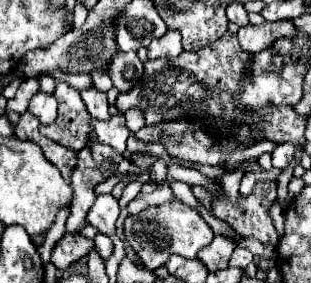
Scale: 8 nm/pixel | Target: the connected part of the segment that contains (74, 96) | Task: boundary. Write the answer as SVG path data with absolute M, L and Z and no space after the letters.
M57 81L53 95L59 103L59 117L53 125L41 125L39 131L77 153L87 145L91 135L89 111L81 99L81 93L69 87L65 81Z

